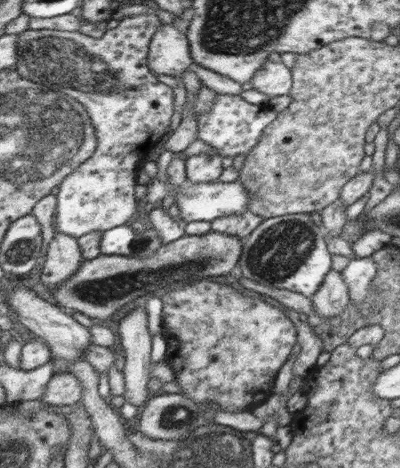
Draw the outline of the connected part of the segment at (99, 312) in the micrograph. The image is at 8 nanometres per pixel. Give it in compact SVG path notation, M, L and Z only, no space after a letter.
M209 231L204 235L184 236L174 243L163 244L153 256L105 255L95 259L83 260L77 268L77 273L67 278L65 282L51 286L51 295L60 307L79 311L93 319L111 319L123 305L143 297L147 293L155 293L167 285L189 283L212 275L224 275L237 272L243 243L239 237L225 235L217 231Z

